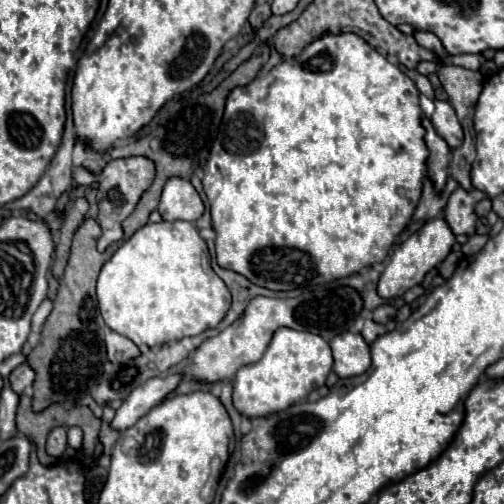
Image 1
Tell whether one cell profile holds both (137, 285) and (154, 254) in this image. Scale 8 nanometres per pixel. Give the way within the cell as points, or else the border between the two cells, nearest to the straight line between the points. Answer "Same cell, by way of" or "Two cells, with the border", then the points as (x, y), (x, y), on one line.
Same cell, by way of (151, 271)

